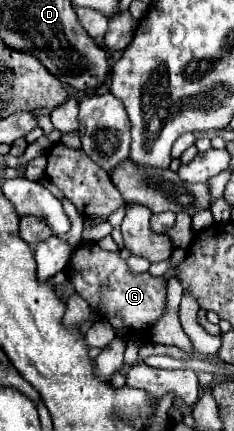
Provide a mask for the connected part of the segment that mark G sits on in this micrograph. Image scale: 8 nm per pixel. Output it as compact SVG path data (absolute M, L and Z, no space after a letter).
M80 244L72 260L68 264L70 282L76 292L98 310L100 316L110 318L114 314L122 316L126 326L136 332L144 334L152 328L152 324L162 316L166 306L166 284L162 278L154 278L146 274L130 274L126 262L120 258L118 252L106 252L98 244Z

